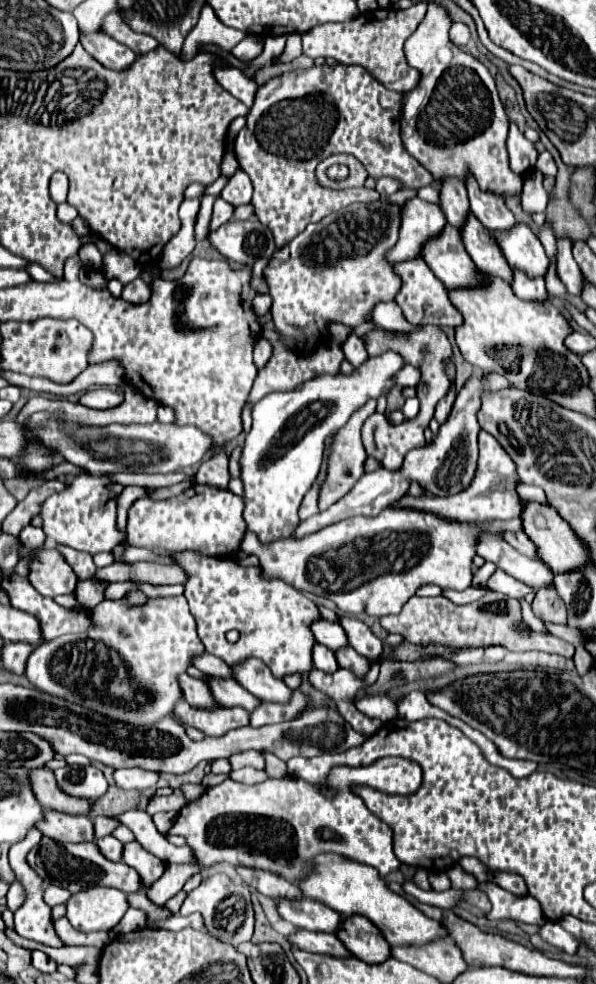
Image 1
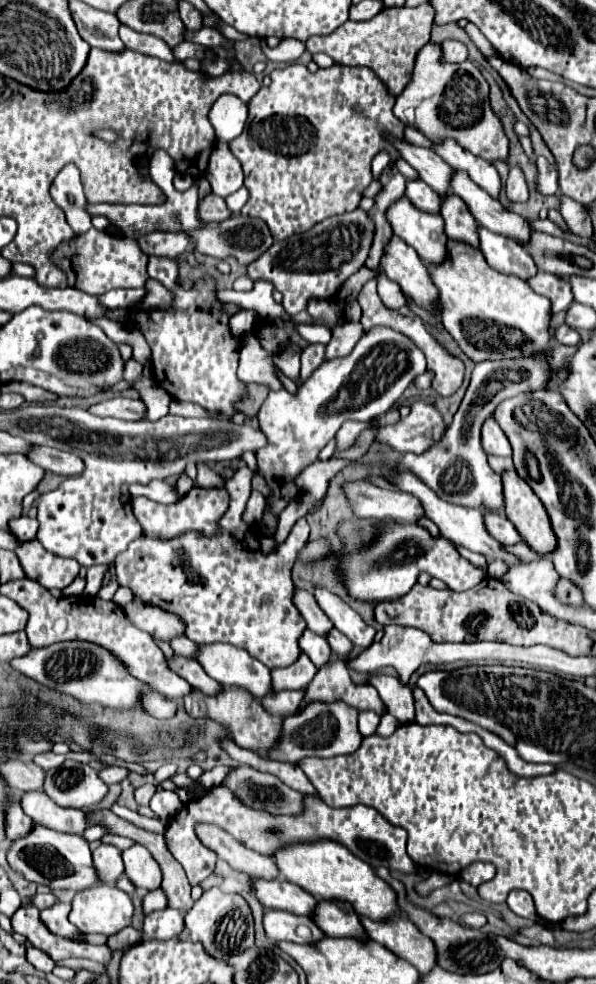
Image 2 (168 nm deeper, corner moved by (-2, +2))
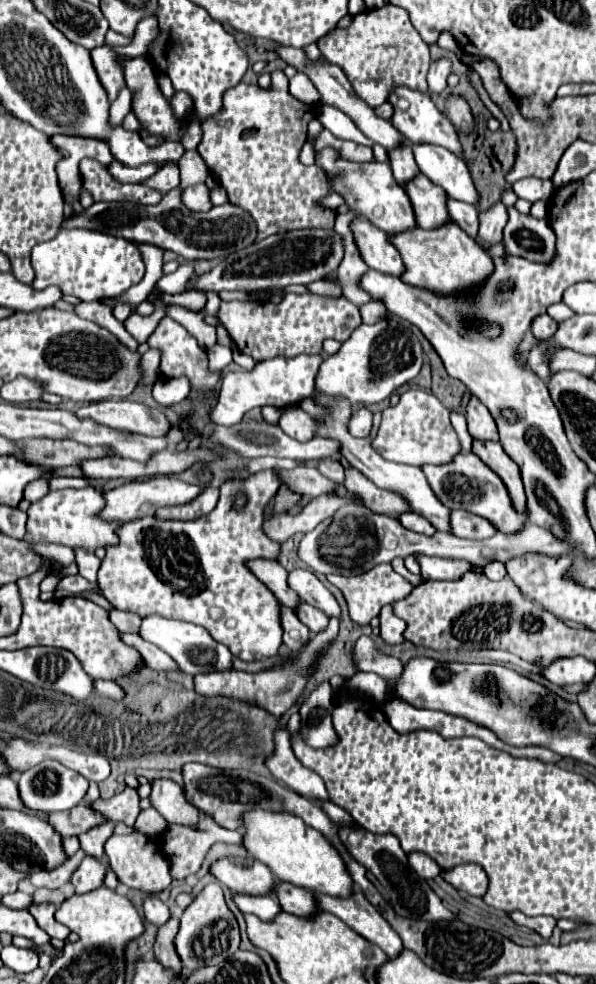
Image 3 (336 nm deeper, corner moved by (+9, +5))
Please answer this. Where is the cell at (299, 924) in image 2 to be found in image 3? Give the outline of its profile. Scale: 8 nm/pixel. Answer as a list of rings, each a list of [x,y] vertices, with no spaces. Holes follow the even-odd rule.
[[[234,894],[232,898],[242,912],[256,914],[264,920],[272,920],[272,916],[276,916],[276,912],[280,912],[280,906],[278,906],[276,898],[272,898],[272,896],[246,896],[246,894],[240,896],[240,894]]]

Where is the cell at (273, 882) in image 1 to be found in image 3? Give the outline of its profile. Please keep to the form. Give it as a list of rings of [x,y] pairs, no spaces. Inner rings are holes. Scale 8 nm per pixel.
[[[168,778],[152,782],[150,804],[156,808],[168,824],[196,824],[198,810],[190,806],[182,794],[182,788]]]

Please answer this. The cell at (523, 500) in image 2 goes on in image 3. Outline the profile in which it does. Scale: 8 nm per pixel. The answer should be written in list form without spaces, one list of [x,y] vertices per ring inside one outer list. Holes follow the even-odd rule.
[[[474,438],[472,452],[484,464],[488,464],[504,480],[504,484],[508,486],[508,492],[510,492],[510,498],[512,498],[516,510],[524,512],[524,508],[526,508],[526,496],[524,496],[524,486],[522,486],[520,470],[516,466],[516,462],[512,462],[512,458],[504,452],[504,448],[500,446],[500,442],[480,442],[478,438]]]

